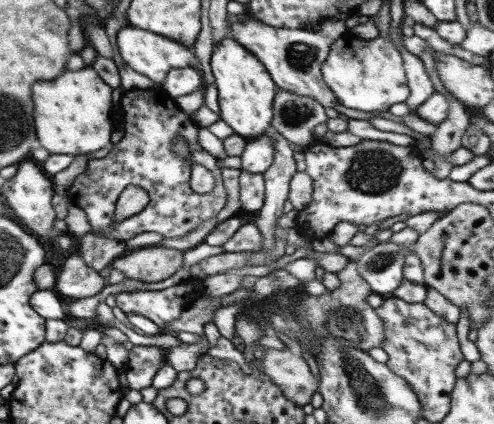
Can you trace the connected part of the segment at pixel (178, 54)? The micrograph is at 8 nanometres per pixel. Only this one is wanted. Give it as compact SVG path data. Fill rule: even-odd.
M130 25L124 26L118 33L116 33L118 41L118 50L122 55L124 64L128 65L130 69L134 69L136 73L140 73L148 79L157 83L156 87L162 87L166 75L173 68L186 68L190 66L190 62L195 58L195 49L193 47L186 47L178 41L172 41L168 37L162 37L151 33L145 29L138 29Z

